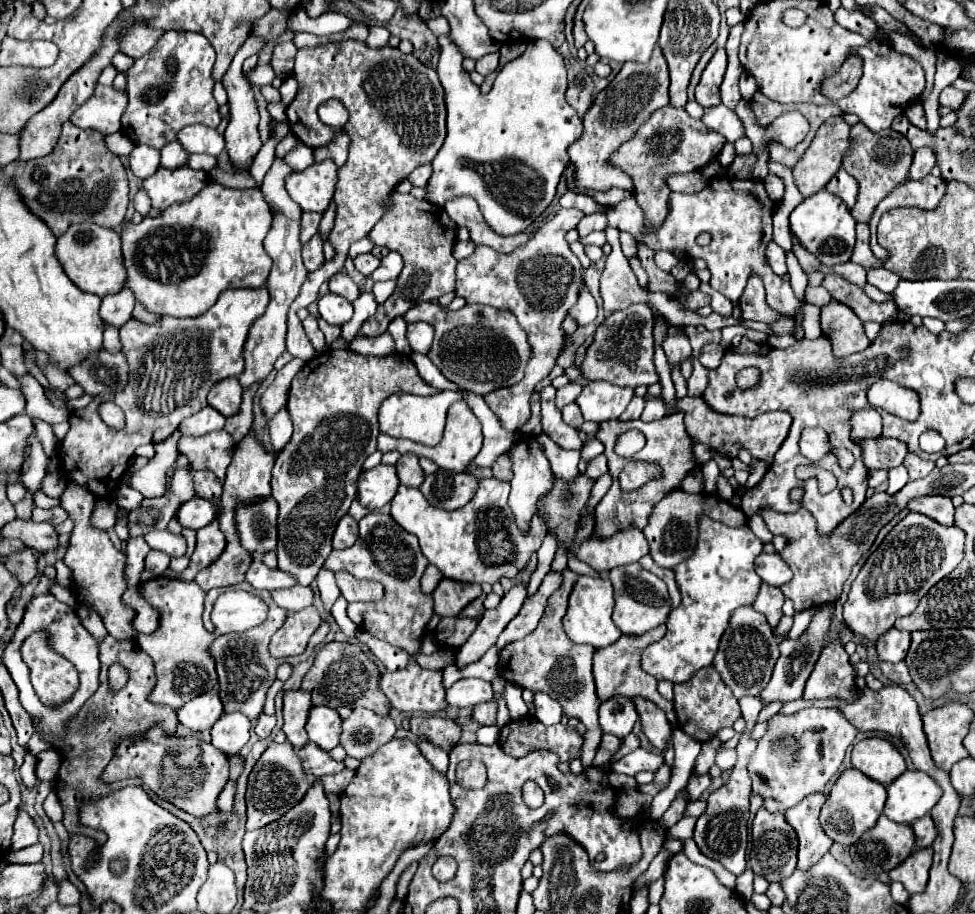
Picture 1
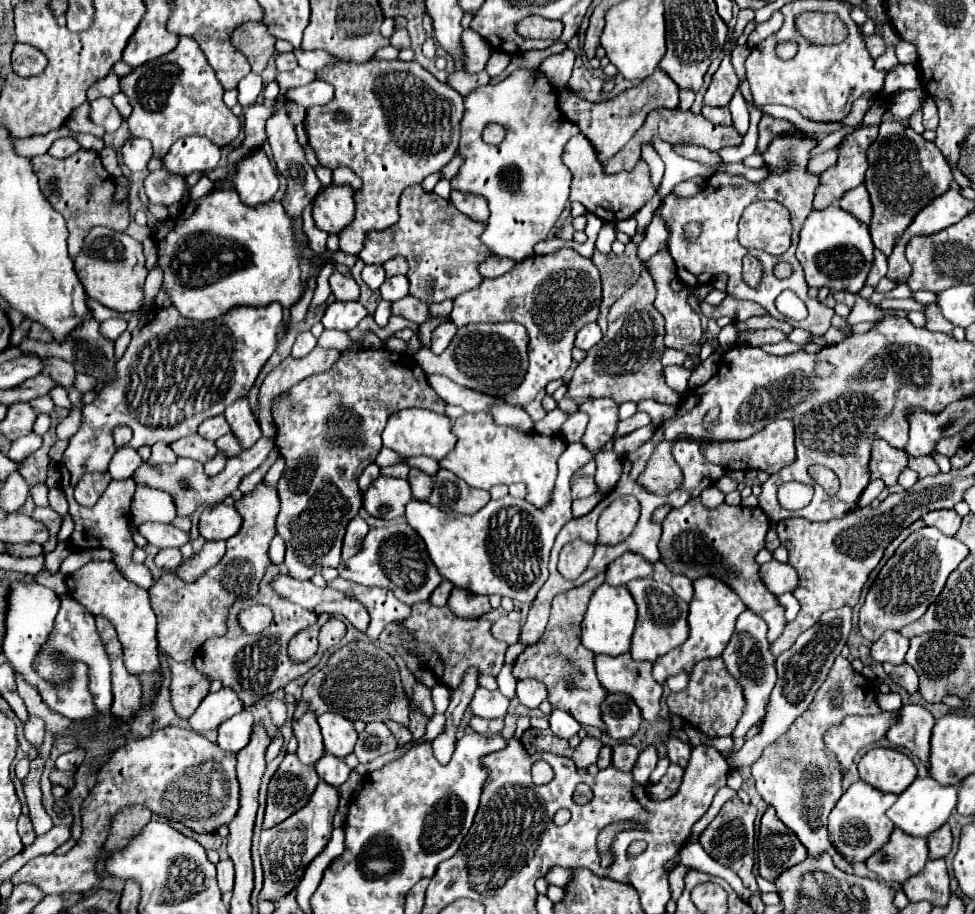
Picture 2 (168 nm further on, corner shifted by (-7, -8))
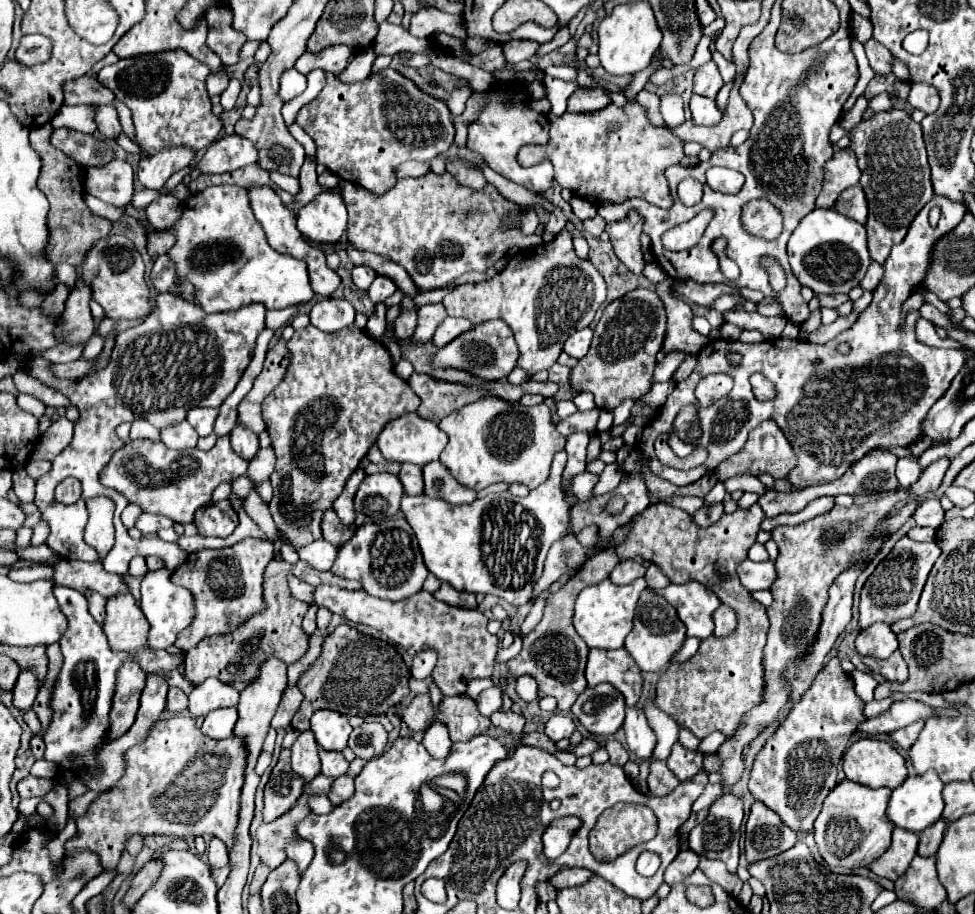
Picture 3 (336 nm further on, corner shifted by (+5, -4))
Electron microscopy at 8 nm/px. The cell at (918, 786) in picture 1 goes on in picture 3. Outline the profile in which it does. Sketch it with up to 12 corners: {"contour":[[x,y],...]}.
{"contour":[[934,770],[908,776],[888,802],[888,818],[922,832],[942,816]]}

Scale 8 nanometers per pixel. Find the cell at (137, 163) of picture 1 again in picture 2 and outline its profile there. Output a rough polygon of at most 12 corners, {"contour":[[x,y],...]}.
{"contour":[[128,138],[120,148],[132,172],[144,172],[152,160],[152,144]]}

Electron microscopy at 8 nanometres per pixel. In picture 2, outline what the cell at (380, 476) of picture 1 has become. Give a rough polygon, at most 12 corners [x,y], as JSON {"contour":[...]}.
{"contour":[[380,476],[364,492],[376,518],[404,514],[412,492],[406,480]]}

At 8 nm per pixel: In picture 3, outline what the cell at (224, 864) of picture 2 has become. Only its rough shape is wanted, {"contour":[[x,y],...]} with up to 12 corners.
{"contour":[[220,838],[208,844],[208,862],[212,870],[228,864],[228,850]]}

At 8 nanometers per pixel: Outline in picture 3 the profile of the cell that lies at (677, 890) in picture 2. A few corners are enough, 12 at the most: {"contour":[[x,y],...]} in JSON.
{"contour":[[680,850],[664,872],[664,882],[684,882],[696,868],[700,856]]}

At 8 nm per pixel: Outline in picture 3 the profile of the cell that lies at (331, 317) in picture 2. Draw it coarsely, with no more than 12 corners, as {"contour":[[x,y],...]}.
{"contour":[[322,298],[310,310],[310,324],[336,332],[354,322],[348,300]]}

